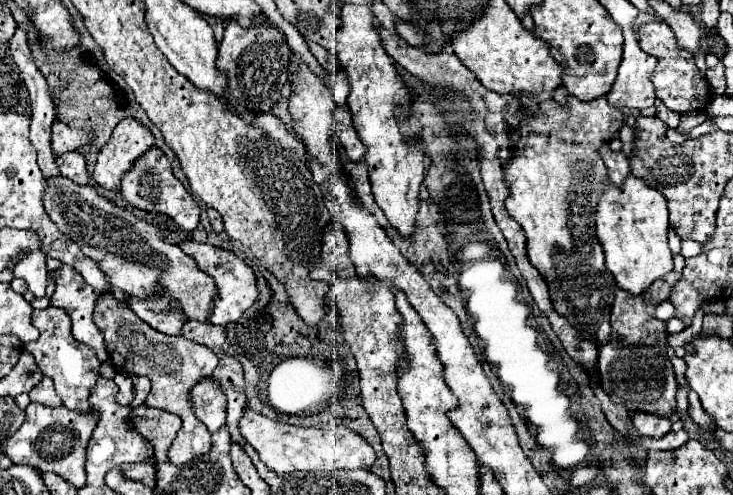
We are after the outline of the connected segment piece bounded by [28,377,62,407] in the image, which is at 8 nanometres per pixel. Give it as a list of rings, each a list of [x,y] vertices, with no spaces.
[[[44,377],[44,379],[42,379],[42,381],[28,393],[28,395],[30,395],[32,401],[44,403],[44,405],[48,405],[48,407],[60,407],[60,405],[62,405],[58,393],[54,391],[54,383],[52,383],[52,379],[48,379],[48,377]]]

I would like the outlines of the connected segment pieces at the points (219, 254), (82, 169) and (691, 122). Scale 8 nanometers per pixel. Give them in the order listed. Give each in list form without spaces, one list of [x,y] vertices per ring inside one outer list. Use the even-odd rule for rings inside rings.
[[[182,241],[180,249],[186,255],[190,255],[196,261],[196,265],[200,267],[200,271],[204,271],[206,275],[210,275],[214,279],[214,283],[216,283],[218,295],[214,299],[214,307],[212,307],[210,317],[208,317],[210,323],[216,323],[216,325],[228,325],[228,323],[232,323],[258,299],[254,271],[244,263],[244,259],[240,259],[238,255],[234,255],[232,251],[224,251],[224,249],[218,249],[214,245],[196,243],[196,241]]]
[[[70,151],[66,155],[60,155],[56,159],[56,163],[58,163],[60,173],[64,177],[72,179],[74,183],[78,183],[78,185],[88,185],[90,183],[90,175],[86,171],[86,161],[84,161],[84,157],[80,153]]]
[[[700,111],[700,113],[688,113],[688,115],[682,115],[682,123],[680,123],[680,131],[690,131],[692,127],[700,125],[706,121],[706,113]]]

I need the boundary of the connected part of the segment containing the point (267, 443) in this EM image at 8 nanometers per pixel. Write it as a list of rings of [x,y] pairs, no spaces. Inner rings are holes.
[[[244,409],[238,429],[240,435],[258,451],[264,465],[276,473],[292,473],[292,471],[332,473],[342,469],[370,469],[376,461],[376,453],[368,445],[368,441],[344,425],[334,429],[306,429],[272,421],[264,415],[258,415],[252,409]]]

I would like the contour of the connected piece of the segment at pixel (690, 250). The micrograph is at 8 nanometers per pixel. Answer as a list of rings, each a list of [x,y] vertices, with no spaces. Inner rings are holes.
[[[685,240],[681,241],[681,255],[684,258],[690,258],[698,255],[701,251],[702,245],[698,242]]]

